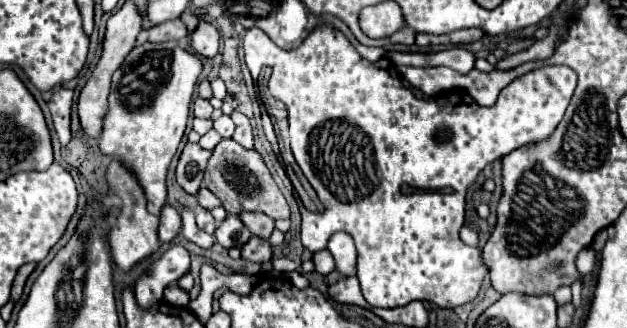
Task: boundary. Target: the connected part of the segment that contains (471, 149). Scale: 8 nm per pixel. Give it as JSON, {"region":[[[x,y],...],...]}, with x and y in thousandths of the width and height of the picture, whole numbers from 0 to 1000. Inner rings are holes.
{"region":[[[507,76],[485,119],[485,131],[475,149],[466,149],[466,155],[447,149],[443,137],[437,137],[431,125],[431,113],[421,95],[405,82],[405,88],[392,95],[389,155],[392,155],[392,186],[399,186],[399,174],[408,174],[408,180],[415,180],[418,198],[431,198],[434,204],[434,235],[427,247],[431,290],[437,302],[450,308],[456,320],[456,332],[459,332],[466,466],[469,466],[482,527],[488,534],[494,564],[504,576],[507,607],[517,625],[514,649],[482,655],[482,741],[485,741],[485,753],[494,759],[498,771],[504,771],[504,765],[520,759],[520,741],[530,723],[530,710],[549,704],[549,710],[561,716],[561,729],[568,741],[568,759],[571,759],[571,838],[568,845],[574,851],[574,875],[577,875],[581,912],[593,936],[638,936],[638,930],[648,930],[648,924],[663,918],[663,912],[695,924],[699,936],[708,936],[708,942],[724,942],[730,930],[750,924],[762,899],[762,887],[769,875],[769,857],[778,838],[778,808],[775,808],[775,796],[769,784],[769,765],[762,753],[746,753],[734,729],[734,698],[740,686],[740,601],[743,601],[743,582],[759,552],[762,527],[775,503],[781,503],[785,491],[810,473],[813,460],[820,460],[820,454],[826,454],[833,442],[855,436],[855,430],[864,430],[864,424],[877,418],[877,405],[887,393],[887,381],[900,357],[900,338],[903,338],[903,326],[906,326],[906,314],[912,302],[912,284],[919,271],[919,223],[912,210],[906,210],[906,204],[861,204],[861,210],[852,210],[852,216],[845,216],[839,229],[829,229],[813,259],[807,259],[797,277],[797,296],[794,296],[791,320],[769,326],[769,320],[759,320],[740,271],[705,277],[702,290],[692,290],[686,302],[660,296],[660,284],[641,259],[641,241],[638,241],[638,229],[635,229],[635,216],[632,216],[625,186],[622,186],[622,198],[612,198],[609,186],[606,192],[584,186],[581,174],[574,174],[568,162],[568,149],[558,137],[558,125],[549,113],[549,101],[533,88],[533,82],[526,82],[526,76]],[[702,399],[718,405],[718,418],[705,424],[699,412]]]}

